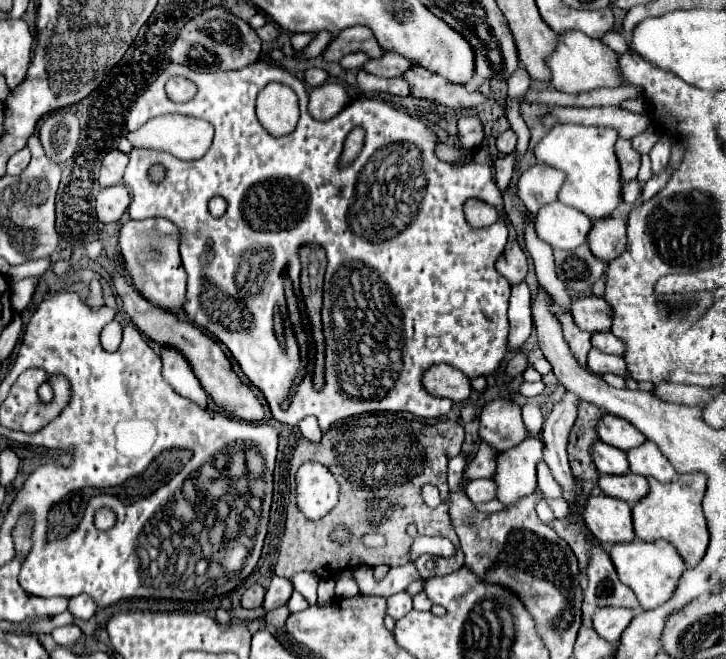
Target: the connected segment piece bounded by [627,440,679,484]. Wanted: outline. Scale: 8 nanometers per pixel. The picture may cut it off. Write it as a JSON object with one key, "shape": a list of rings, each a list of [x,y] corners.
{"shape":[[[647,440],[641,448],[633,448],[633,452],[627,452],[627,458],[631,464],[631,472],[643,478],[655,478],[661,484],[669,484],[679,476],[673,464],[651,440]]]}

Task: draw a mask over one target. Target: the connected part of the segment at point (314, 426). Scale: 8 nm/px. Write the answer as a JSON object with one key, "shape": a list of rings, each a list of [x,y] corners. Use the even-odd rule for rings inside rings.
{"shape":[[[305,418],[305,420],[301,420],[301,422],[299,422],[299,430],[301,430],[301,434],[303,434],[307,440],[313,440],[313,442],[321,440],[321,436],[323,436],[323,432],[319,430],[319,424],[317,424],[315,418]]]}

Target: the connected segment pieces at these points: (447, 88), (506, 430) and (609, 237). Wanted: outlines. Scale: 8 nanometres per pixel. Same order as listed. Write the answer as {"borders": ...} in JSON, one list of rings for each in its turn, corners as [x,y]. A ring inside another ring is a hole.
{"borders":[[[[423,66],[413,68],[413,72],[409,72],[409,76],[403,76],[403,78],[409,80],[411,92],[417,98],[435,100],[435,102],[445,104],[453,110],[475,108],[475,106],[485,104],[488,101],[481,92],[467,92],[465,86],[447,82],[443,76],[437,76],[429,70],[425,70]]],[[[497,398],[485,404],[481,410],[479,422],[481,422],[481,428],[479,428],[481,440],[497,448],[499,452],[509,450],[527,438],[543,440],[539,432],[537,434],[527,432],[521,418],[521,406],[509,398]]],[[[613,218],[593,222],[593,228],[589,232],[589,248],[593,256],[609,264],[625,252],[625,246],[627,246],[627,232],[623,220]]]]}

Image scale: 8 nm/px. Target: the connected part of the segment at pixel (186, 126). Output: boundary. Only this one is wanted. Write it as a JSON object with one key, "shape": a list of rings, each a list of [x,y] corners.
{"shape":[[[163,114],[163,116],[147,120],[139,130],[129,132],[127,140],[135,148],[165,150],[165,152],[169,152],[177,158],[183,158],[183,160],[197,160],[209,150],[209,146],[213,142],[213,126],[201,118],[189,118],[183,114]]]}

